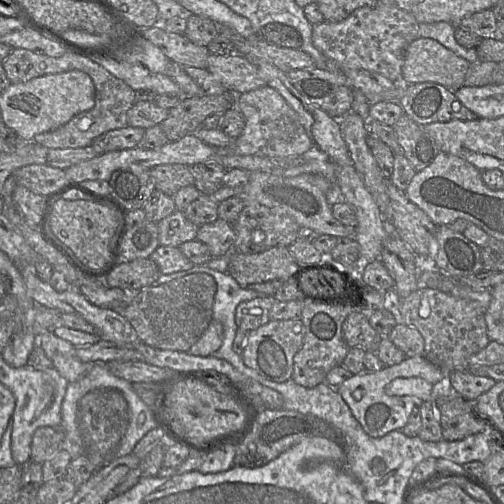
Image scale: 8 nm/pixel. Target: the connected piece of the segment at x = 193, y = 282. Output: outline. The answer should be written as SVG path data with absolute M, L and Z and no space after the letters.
M206 273L180 277L163 284L153 284L136 293L121 314L143 343L158 349L188 352L212 320L216 285Z

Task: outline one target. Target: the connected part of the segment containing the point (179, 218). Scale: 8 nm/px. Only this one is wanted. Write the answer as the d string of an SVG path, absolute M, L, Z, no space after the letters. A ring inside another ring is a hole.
M180 210L163 218L158 225L159 243L163 246L178 247L184 242L195 240L198 226L190 222Z

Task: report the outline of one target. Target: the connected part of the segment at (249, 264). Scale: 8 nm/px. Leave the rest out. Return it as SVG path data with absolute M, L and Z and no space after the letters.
M275 246L258 253L231 251L227 273L243 289L272 297L290 277L296 276L300 265L288 247Z

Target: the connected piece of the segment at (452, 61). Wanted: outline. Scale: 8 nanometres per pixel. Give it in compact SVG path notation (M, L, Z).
M421 36L407 48L402 81L408 85L434 82L455 92L463 86L470 65L437 40Z

